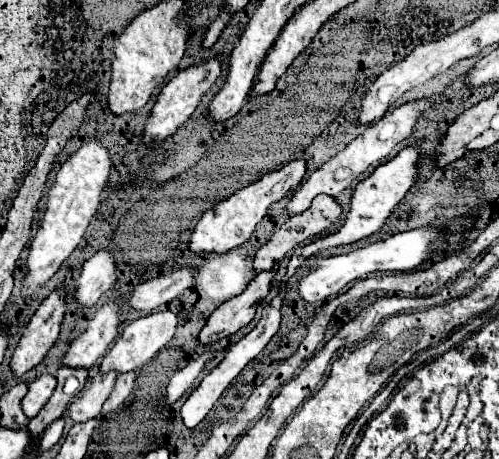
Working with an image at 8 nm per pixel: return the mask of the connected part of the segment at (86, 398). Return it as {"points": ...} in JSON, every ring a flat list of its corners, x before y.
{"points":[[97,373,91,379,89,389,85,389,81,395,77,395,77,399,71,403,69,407,69,417,75,423,85,423,89,419,99,417,101,413,101,405,107,401,109,393,113,391,117,373]]}

